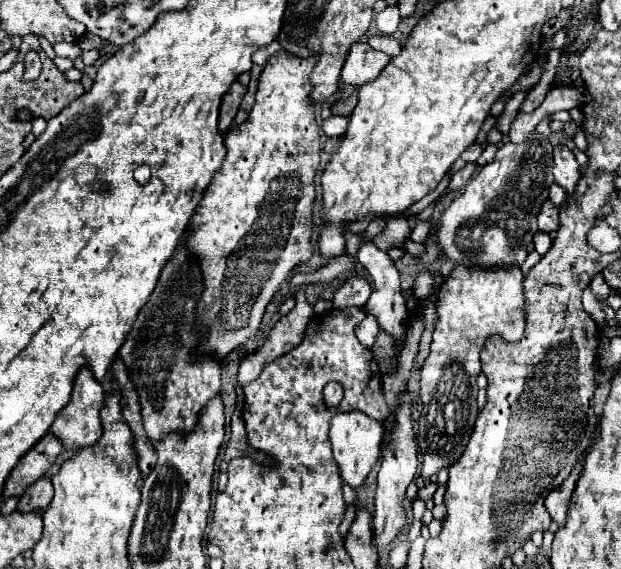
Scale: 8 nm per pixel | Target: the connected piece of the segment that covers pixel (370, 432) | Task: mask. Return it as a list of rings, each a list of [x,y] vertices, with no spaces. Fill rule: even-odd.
[[[350,411],[350,413],[338,413],[332,419],[330,425],[330,443],[332,443],[332,455],[338,461],[340,467],[340,477],[350,485],[350,487],[360,487],[378,461],[382,453],[382,441],[384,441],[384,429],[382,423],[374,421],[362,411]]]

